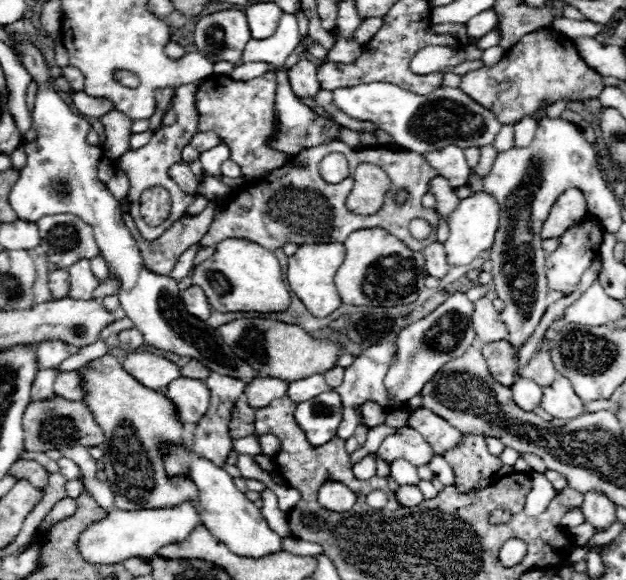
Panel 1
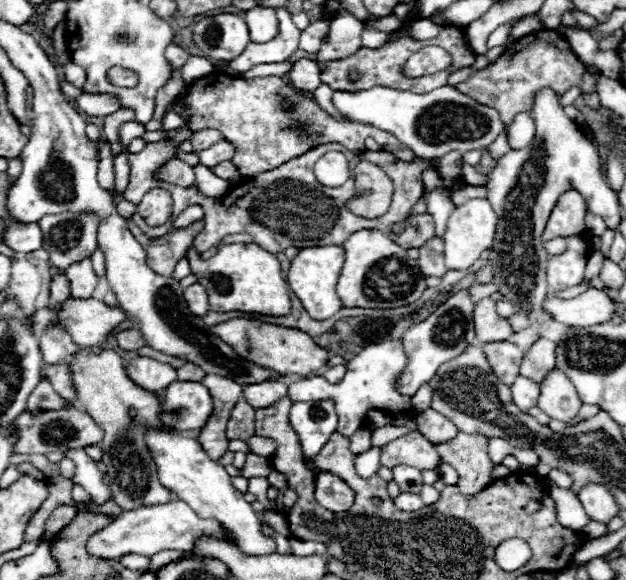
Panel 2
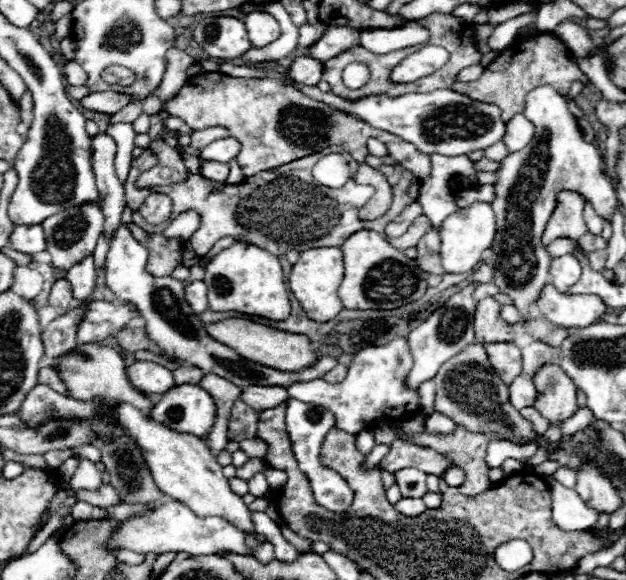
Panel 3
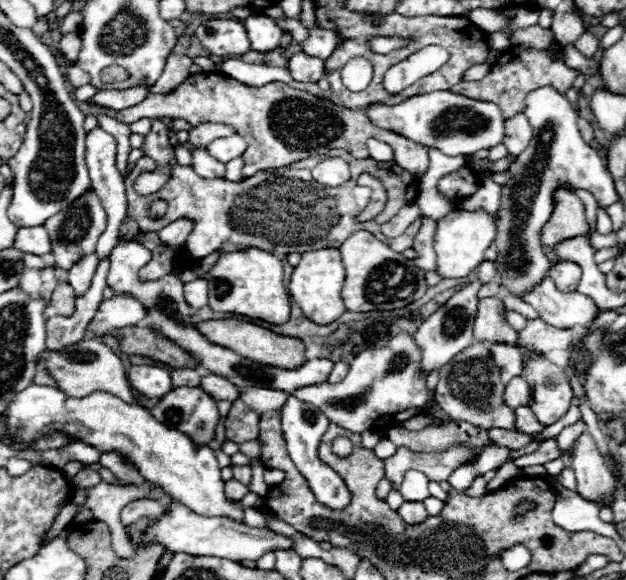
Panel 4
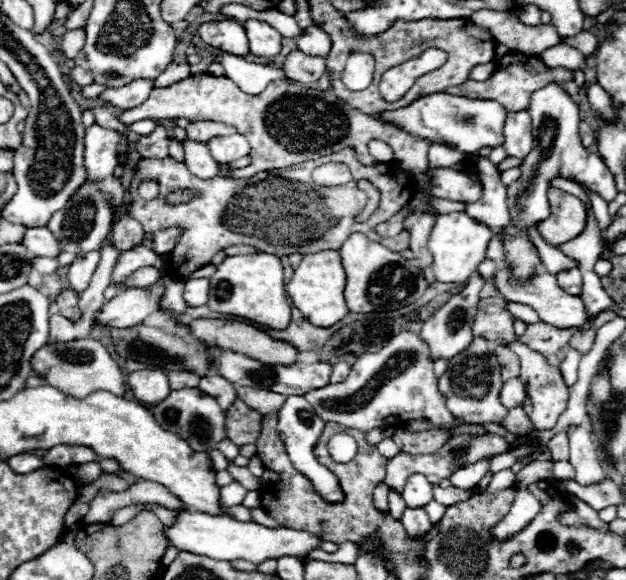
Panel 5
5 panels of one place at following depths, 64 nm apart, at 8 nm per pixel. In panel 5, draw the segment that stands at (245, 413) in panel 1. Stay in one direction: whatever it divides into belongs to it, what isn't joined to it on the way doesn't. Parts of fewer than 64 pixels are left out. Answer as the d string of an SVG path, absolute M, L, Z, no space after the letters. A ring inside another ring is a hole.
M236 400L226 412L226 434L236 446L256 444L262 426L262 414Z

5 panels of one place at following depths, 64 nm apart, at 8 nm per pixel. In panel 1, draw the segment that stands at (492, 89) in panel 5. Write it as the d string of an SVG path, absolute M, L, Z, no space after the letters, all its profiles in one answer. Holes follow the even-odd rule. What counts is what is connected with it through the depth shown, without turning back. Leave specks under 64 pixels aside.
M536 30L524 36L508 50L508 54L504 54L498 64L472 70L464 74L460 82L460 90L480 106L496 112L502 124L516 124L516 120L520 120L524 114L536 112L544 100L556 102L566 96L590 100L598 98L602 88L602 76L580 58L574 42L554 30Z

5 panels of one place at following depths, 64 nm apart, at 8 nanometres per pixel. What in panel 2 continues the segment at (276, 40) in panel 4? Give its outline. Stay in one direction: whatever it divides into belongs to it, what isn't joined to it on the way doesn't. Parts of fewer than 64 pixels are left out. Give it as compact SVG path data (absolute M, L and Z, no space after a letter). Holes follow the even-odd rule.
M254 8L244 14L252 42L268 42L278 34L278 18L272 8Z

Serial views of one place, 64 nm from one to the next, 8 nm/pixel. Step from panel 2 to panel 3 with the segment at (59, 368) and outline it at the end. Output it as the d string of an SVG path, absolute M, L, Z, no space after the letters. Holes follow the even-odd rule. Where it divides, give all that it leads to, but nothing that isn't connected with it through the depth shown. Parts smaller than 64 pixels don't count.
M52 366L42 368L42 370L40 370L38 380L40 380L40 384L48 384L50 388L54 388L54 390L56 390L56 392L60 392L60 394L66 394L66 392L68 392L68 390L66 390L66 386L64 386L64 382L60 380L58 372L56 372Z

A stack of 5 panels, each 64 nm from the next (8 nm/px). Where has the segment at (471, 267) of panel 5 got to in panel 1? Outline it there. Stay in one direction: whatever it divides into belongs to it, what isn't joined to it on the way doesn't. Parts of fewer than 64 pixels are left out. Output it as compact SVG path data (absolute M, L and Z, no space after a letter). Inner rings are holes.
M478 192L470 198L464 198L448 218L450 232L448 232L448 240L444 242L448 264L466 266L474 258L478 258L480 252L490 250L494 244L494 234L498 230L498 222L500 222L500 208L492 196L488 196L486 192Z

